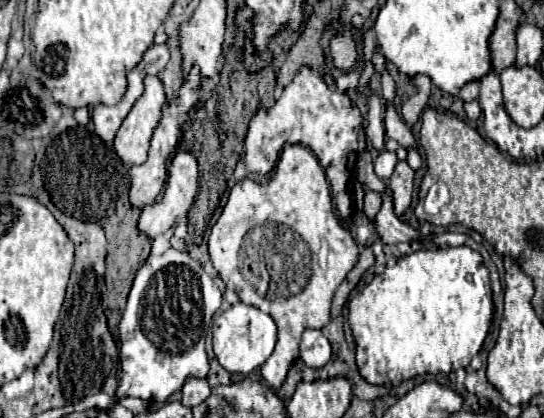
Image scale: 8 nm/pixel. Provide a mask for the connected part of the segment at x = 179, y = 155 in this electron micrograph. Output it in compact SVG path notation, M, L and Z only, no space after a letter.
M177 150L173 154L171 166L169 166L169 176L167 176L167 186L165 186L163 200L143 206L143 214L139 218L139 230L143 234L147 234L149 238L157 238L159 234L167 232L175 224L175 218L179 214L187 214L189 212L189 208L193 204L193 198L197 194L197 188L199 188L197 186L197 178L199 178L199 168L197 168L195 152L193 150Z

